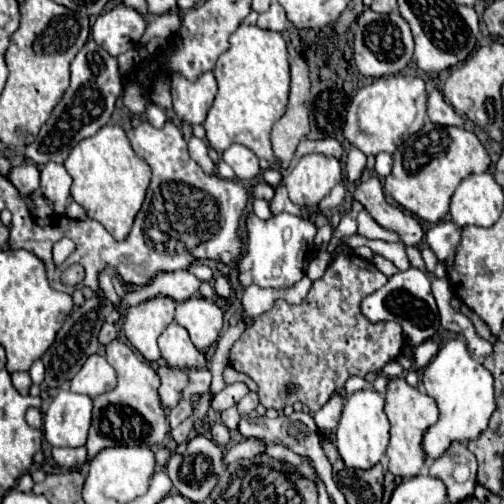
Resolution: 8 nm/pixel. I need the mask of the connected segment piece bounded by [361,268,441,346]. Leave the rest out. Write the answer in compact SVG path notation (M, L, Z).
M417 268L397 272L395 276L391 276L387 280L387 284L383 288L365 296L361 300L361 314L373 324L395 320L397 324L401 324L401 328L405 332L405 338L411 346L419 346L421 342L433 338L437 334L439 326L441 326L437 304L435 304L435 298L431 294L429 278L425 276L425 272L421 272Z

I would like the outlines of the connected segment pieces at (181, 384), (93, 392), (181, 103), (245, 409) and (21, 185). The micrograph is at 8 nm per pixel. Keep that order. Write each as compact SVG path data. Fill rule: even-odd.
M159 366L157 374L161 378L161 404L167 408L173 408L179 402L181 390L187 386L187 374L183 370L173 370L169 366Z
M93 354L87 358L83 368L77 372L77 376L71 380L71 392L95 398L115 388L115 384L117 384L115 370L107 364L105 356Z
M175 72L171 74L171 94L173 110L181 120L187 120L189 124L203 124L217 94L217 82L213 72L201 74L195 82Z
M250 391L243 400L237 404L237 408L239 408L239 412L245 416L245 414L249 414L253 408L257 408L257 404L259 404L258 394L255 394L254 391Z
M19 164L19 166L11 168L9 180L19 190L19 194L31 196L39 188L39 170L33 164Z

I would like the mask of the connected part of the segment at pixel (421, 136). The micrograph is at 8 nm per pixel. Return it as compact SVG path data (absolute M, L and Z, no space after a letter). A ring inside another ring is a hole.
M425 122L425 126L409 136L393 154L393 170L385 178L385 192L429 224L441 222L449 212L449 200L463 178L477 172L487 172L491 158L479 138L457 126L439 126Z

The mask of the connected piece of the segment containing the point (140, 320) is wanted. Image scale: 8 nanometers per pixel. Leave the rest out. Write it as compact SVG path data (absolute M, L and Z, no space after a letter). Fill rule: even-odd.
M155 296L133 308L127 308L123 326L125 336L145 356L145 360L161 360L157 338L173 322L173 316L175 300L167 296Z

